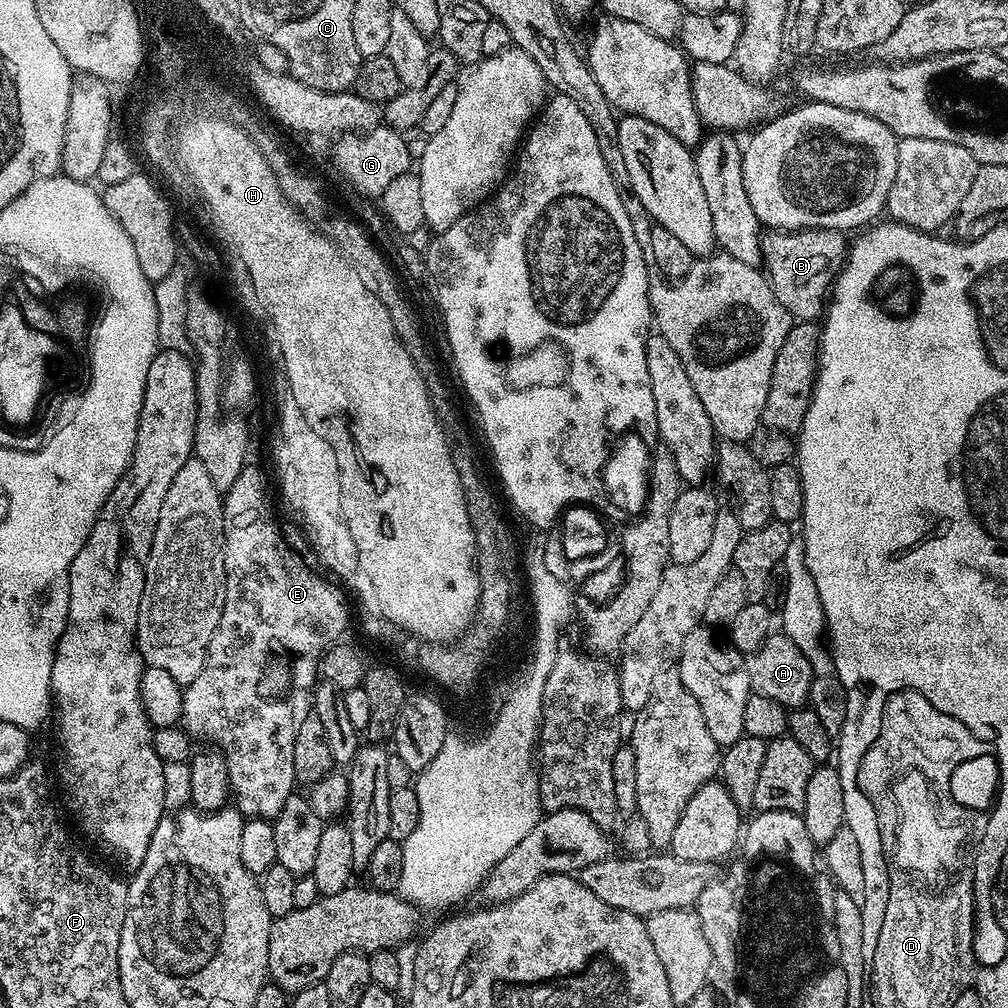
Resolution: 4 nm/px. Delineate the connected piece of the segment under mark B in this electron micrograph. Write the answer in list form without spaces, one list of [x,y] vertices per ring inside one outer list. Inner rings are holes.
[[[800,228],[797,232],[768,230],[760,238],[760,259],[763,271],[768,278],[768,285],[774,290],[774,298],[782,302],[789,316],[796,322],[816,322],[825,315],[826,301],[829,299],[832,286],[839,276],[850,247],[844,241],[845,233],[835,228]]]

